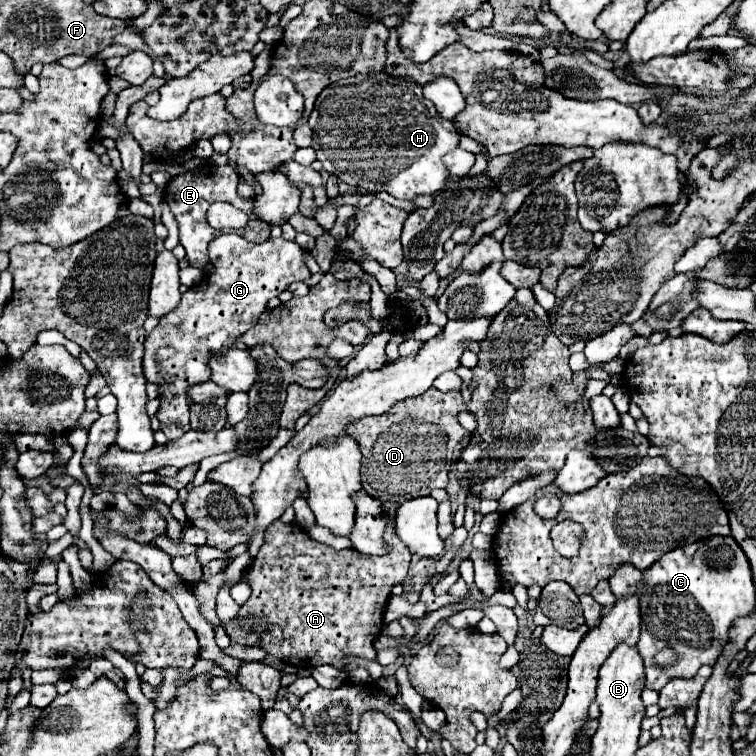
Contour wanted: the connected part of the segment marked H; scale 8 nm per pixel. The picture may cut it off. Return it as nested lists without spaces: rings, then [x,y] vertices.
[[[386,72],[358,74],[358,76],[354,76],[354,78],[348,78],[348,80],[340,80],[340,82],[330,84],[328,88],[324,88],[324,90],[320,92],[320,96],[318,96],[318,100],[316,100],[316,106],[314,106],[314,110],[312,110],[310,118],[308,118],[308,124],[310,124],[310,128],[314,130],[314,134],[312,134],[312,148],[314,148],[316,158],[322,162],[322,166],[324,166],[326,172],[336,174],[338,180],[342,180],[342,182],[346,182],[346,184],[350,184],[350,186],[360,186],[360,188],[366,188],[366,190],[370,190],[370,192],[374,192],[374,194],[378,194],[378,192],[388,192],[390,196],[400,198],[400,200],[414,200],[414,198],[420,196],[420,194],[430,194],[430,196],[432,196],[432,194],[444,190],[444,184],[446,184],[446,180],[448,180],[450,174],[448,174],[448,170],[446,170],[446,166],[444,166],[444,162],[442,162],[442,156],[448,154],[450,150],[454,150],[454,148],[458,146],[458,142],[460,142],[460,134],[456,132],[454,124],[438,116],[438,112],[436,112],[436,108],[432,106],[432,102],[428,102],[428,100],[422,96],[422,86],[420,86],[420,84],[402,82],[402,80],[394,78],[394,76],[388,76]]]

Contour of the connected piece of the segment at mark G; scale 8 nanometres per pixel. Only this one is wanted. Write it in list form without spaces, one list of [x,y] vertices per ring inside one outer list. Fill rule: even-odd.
[[[222,234],[210,242],[208,254],[214,264],[212,274],[206,274],[200,284],[184,292],[174,314],[160,318],[144,342],[144,376],[148,382],[160,384],[162,406],[156,418],[168,440],[176,440],[190,430],[188,406],[192,400],[186,392],[210,380],[208,360],[216,354],[226,354],[234,340],[258,322],[270,298],[284,292],[292,282],[310,278],[310,270],[302,262],[302,248],[282,238],[254,244],[236,234]]]

